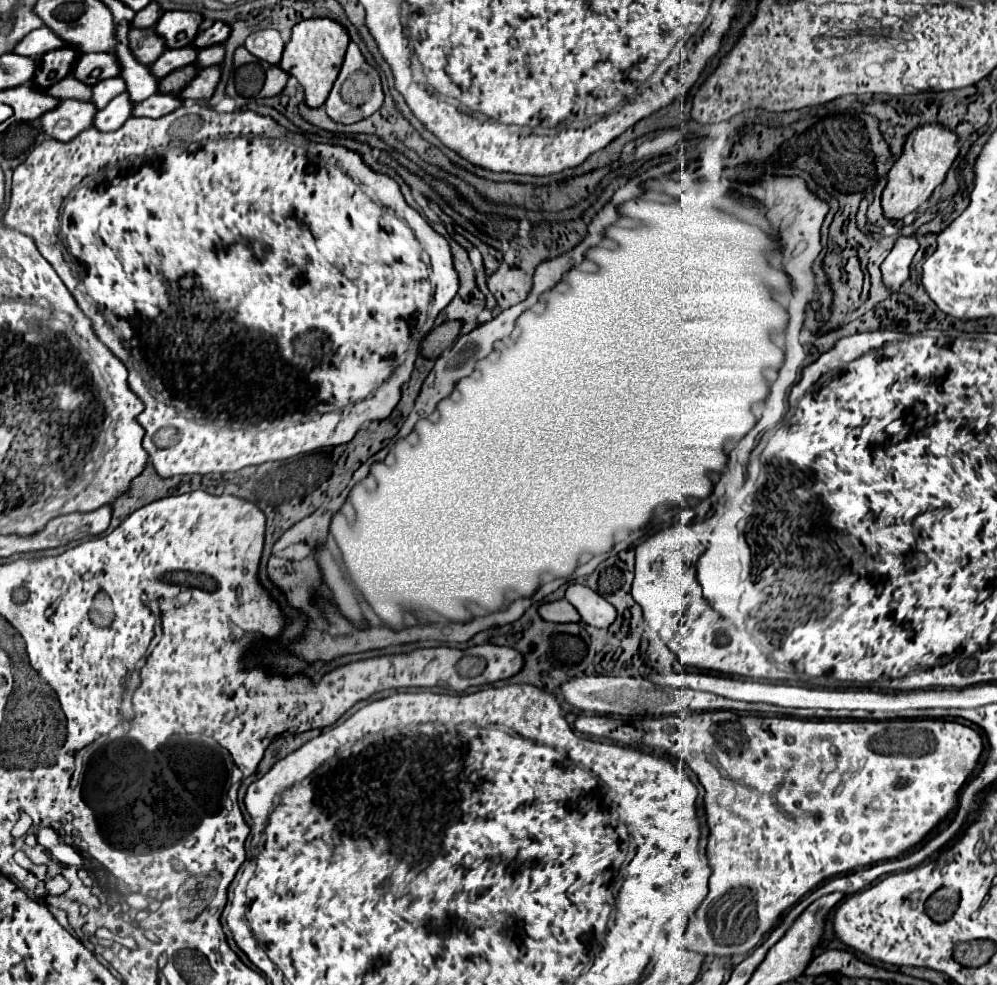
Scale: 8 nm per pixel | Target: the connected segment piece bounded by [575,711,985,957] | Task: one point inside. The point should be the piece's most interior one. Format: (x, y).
(888, 783)

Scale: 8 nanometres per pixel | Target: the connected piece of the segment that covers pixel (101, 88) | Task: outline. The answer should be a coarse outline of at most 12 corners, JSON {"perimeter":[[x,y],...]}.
{"perimeter":[[121,77],[103,79],[93,87],[91,101],[103,109],[125,91]]}

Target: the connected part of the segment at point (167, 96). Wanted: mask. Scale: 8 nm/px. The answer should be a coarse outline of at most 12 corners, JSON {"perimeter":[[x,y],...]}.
{"perimeter":[[155,93],[135,117],[163,117],[183,105],[177,93]]}

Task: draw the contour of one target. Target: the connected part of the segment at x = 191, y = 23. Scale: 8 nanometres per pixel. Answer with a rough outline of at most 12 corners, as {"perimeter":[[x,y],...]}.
{"perimeter":[[167,11],[155,31],[167,49],[191,45],[203,23],[201,13]]}

